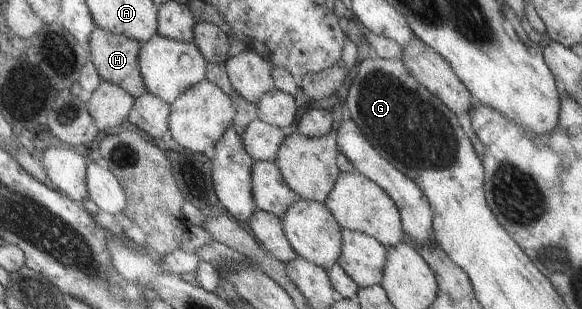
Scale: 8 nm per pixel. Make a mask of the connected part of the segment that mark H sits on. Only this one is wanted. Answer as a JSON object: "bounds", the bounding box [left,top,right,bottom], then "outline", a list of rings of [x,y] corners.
{"bounds":[89,26,146,99],"outline":[[[95,26],[89,44],[89,60],[93,61],[101,80],[119,85],[134,99],[146,93],[138,59],[143,42]]]}

